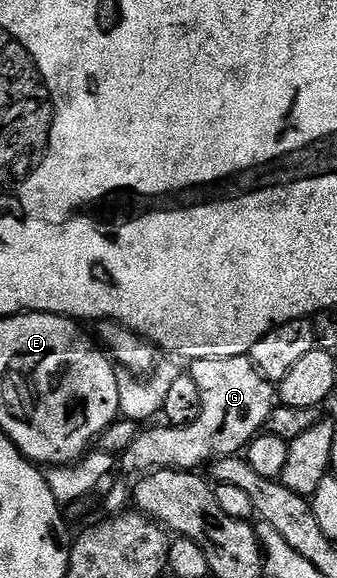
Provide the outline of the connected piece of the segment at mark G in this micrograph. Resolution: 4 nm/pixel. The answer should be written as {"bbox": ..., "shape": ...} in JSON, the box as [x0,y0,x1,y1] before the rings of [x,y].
{"bbox":[120,355,276,470],"shape":[[[249,355],[219,360],[195,360],[188,375],[200,386],[202,409],[196,422],[183,428],[161,426],[139,431],[136,442],[121,453],[120,464],[126,468],[157,470],[180,468],[198,470],[225,456],[239,455],[266,427],[266,419],[276,407],[276,388],[264,379]]]}

